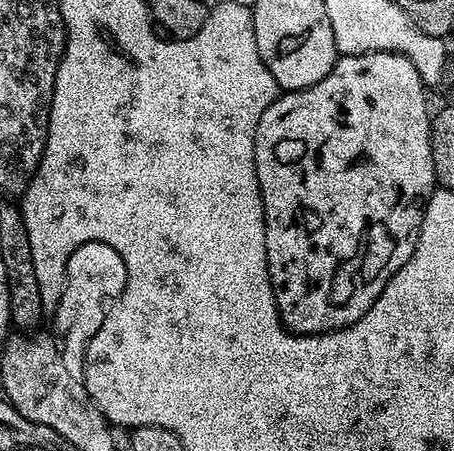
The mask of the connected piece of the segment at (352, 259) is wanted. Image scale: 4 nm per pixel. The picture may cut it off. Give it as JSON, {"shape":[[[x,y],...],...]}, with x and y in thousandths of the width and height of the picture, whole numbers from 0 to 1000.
{"shape":[[[863,111],[857,115],[813,115],[811,120],[758,120],[740,135],[738,149],[725,160],[725,169],[716,169],[716,177],[707,177],[670,200],[643,200],[639,204],[617,206],[615,215],[593,231],[593,239],[579,244],[575,275],[562,279],[562,370],[566,373],[566,399],[575,417],[579,468],[584,470],[588,592],[593,594],[593,621],[601,639],[606,672],[615,678],[615,712],[643,741],[720,741],[729,732],[756,732],[762,723],[773,723],[786,710],[795,710],[795,701],[804,701],[804,692],[813,692],[813,683],[830,665],[830,656],[839,656],[839,647],[848,639],[855,621],[888,592],[892,576],[901,576],[901,568],[910,568],[910,550],[919,541],[919,523],[927,506],[927,488],[932,486],[932,463],[941,459],[941,441],[963,419],[958,375],[954,373],[954,328],[949,326],[952,255],[945,251],[945,244],[941,253],[941,208],[945,208],[943,193],[934,191],[927,169],[919,160],[919,151],[910,151],[910,142],[890,120],[868,120]]]}

